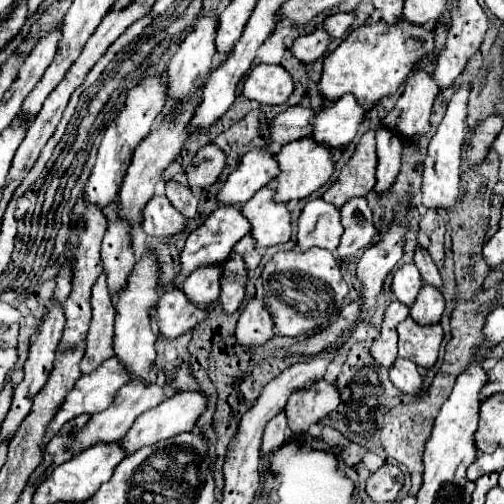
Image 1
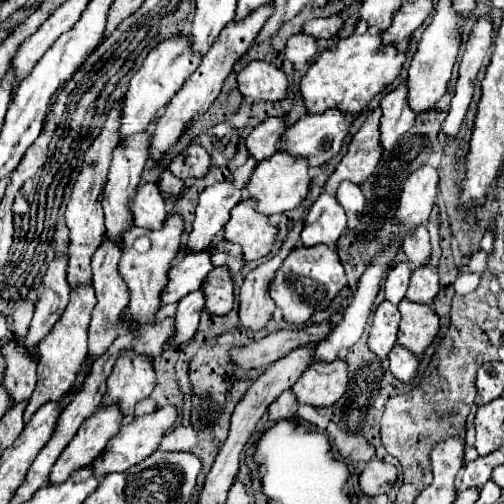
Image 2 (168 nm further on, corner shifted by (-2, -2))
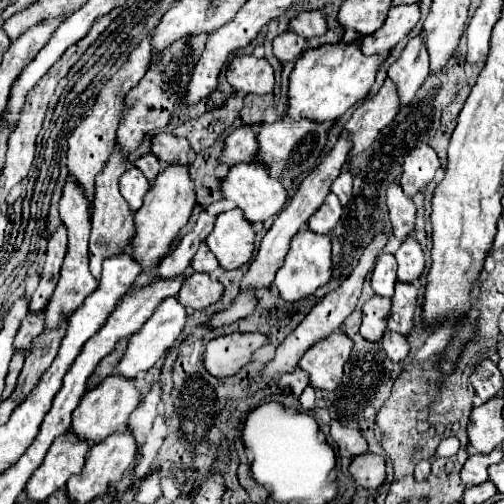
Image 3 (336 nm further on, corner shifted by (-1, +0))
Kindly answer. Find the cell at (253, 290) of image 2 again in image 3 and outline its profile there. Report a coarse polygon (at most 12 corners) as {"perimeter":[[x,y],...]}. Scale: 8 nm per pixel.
{"perimeter":[[351,135],[303,179],[265,233],[241,289],[273,283],[291,237],[325,201],[347,163]]}

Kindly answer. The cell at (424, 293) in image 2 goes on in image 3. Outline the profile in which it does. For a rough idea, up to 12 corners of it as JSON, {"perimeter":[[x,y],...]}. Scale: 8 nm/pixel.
{"perimeter":[[413,235],[395,251],[399,281],[411,283],[425,269],[423,249]]}

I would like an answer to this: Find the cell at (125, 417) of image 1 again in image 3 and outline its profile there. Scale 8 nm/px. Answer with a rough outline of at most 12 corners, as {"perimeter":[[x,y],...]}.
{"perimeter":[[59,435],[25,487],[43,501],[81,471],[89,443]]}

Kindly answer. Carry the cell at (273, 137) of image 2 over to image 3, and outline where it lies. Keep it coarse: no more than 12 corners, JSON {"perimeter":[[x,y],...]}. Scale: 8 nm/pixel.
{"perimeter":[[239,127],[225,139],[219,161],[229,167],[251,163],[255,129]]}

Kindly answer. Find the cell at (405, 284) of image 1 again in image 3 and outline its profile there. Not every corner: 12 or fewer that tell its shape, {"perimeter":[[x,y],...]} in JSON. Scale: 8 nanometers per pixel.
{"perimeter":[[381,253],[371,275],[375,295],[391,297],[397,261]]}

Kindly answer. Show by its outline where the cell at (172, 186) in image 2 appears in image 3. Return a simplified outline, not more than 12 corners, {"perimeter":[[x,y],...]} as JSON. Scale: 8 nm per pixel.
{"perimeter":[[153,153],[141,155],[135,167],[153,181],[163,163]]}

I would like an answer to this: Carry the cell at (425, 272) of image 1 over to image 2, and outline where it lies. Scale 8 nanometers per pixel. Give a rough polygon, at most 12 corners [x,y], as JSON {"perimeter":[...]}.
{"perimeter":[[418,227],[402,249],[410,263],[428,265],[430,237],[426,227]]}

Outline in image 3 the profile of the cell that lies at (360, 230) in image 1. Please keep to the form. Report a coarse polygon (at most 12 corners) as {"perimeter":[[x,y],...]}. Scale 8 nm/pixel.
{"perimeter":[[349,171],[331,185],[331,191],[339,197],[341,205],[351,201],[351,181]]}

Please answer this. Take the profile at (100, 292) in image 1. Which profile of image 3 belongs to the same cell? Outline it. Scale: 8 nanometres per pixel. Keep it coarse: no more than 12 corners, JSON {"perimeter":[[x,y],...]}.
{"perimeter":[[113,147],[95,179],[89,261],[101,263],[133,239],[133,211],[117,181],[127,169]]}

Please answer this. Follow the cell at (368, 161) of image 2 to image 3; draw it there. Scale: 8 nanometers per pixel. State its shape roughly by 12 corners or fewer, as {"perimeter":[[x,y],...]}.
{"perimeter":[[387,77],[345,123],[351,155],[373,145],[397,115],[397,87]]}

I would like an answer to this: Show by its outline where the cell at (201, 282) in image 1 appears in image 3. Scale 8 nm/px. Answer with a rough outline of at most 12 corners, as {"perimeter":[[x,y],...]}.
{"perimeter":[[175,297],[129,337],[113,373],[135,379],[181,335],[187,315]]}

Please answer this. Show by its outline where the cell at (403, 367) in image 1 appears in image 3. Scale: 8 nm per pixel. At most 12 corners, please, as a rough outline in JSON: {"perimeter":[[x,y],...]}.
{"perimeter":[[385,331],[381,345],[393,361],[409,353],[405,335]]}

